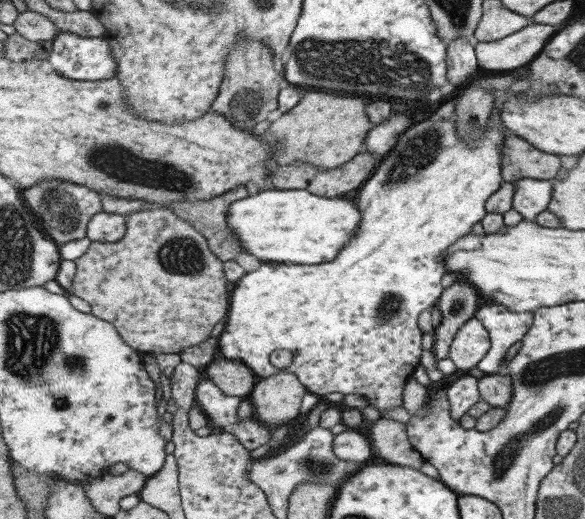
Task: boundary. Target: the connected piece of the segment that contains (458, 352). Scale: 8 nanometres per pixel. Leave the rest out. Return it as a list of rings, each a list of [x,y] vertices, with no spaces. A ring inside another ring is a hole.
[[[472,316],[456,331],[447,357],[452,360],[456,369],[475,372],[475,366],[488,349],[487,330]]]

